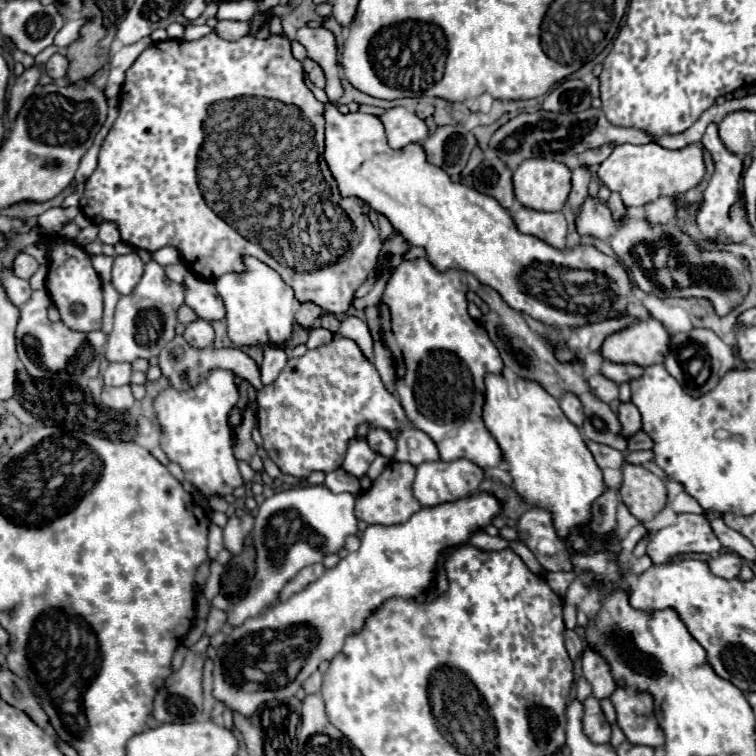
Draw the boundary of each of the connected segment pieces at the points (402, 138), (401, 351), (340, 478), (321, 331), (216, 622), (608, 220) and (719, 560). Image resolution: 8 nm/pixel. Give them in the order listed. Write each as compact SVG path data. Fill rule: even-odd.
M404 107L388 109L384 115L380 115L380 121L386 129L386 137L392 149L402 149L408 143L420 143L428 137L428 127L424 119L416 117Z
M422 257L422 259L414 259L414 261L402 261L400 267L394 271L392 279L388 281L386 285L386 291L382 295L382 301L378 303L378 315L380 315L380 327L382 327L382 339L384 343L388 345L392 357L394 357L394 363L396 363L396 395L402 403L402 409L410 421L412 427L424 431L438 447L440 451L440 459L444 461L452 461L452 459L468 459L472 463L476 463L478 467L482 469L488 469L488 467L496 467L500 461L502 461L502 451L500 447L496 445L496 441L492 439L492 435L488 433L488 429L484 427L482 423L482 403L484 403L484 393L486 393L486 387L484 387L484 377L488 373L502 373L504 369L504 363L500 359L500 353L496 351L496 345L492 343L492 339L488 339L488 331L484 331L484 327L478 327L478 323L468 315L468 299L466 299L466 283L462 281L462 273L458 269L448 269L448 271L436 271L432 267L432 263Z
M336 469L336 471L328 473L328 475L326 475L326 481L324 481L324 485L326 485L328 489L332 489L334 493L348 491L348 493L354 493L354 495L358 495L358 493L362 491L360 479L356 479L356 477L352 477L352 475L344 473L342 469Z
M312 327L312 329L310 329L310 333L308 333L306 347L308 347L308 349L320 347L320 345L324 345L324 343L332 341L332 337L334 337L334 335L332 335L328 329L324 329L324 327Z
M210 607L210 613L208 613L208 619L206 619L206 635L214 635L218 633L222 627L226 625L226 613L222 609L216 609L216 607Z
M588 197L584 201L584 205L578 211L578 219L576 219L576 229L582 235L592 235L598 239L608 239L610 235L614 235L618 231L618 227L622 225L622 219L614 219L612 213L608 211L608 207L604 203L600 203L598 199Z
M718 553L714 555L710 561L708 561L708 567L714 575L722 577L722 579L734 579L738 573L740 573L740 567L742 567L742 559L734 553Z

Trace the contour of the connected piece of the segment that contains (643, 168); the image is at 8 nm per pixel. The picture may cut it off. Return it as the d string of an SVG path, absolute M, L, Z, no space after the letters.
M658 143L616 145L610 157L604 163L600 163L600 169L598 169L600 181L610 191L620 193L626 207L642 207L650 201L656 201L662 195L674 197L674 195L686 193L688 189L696 187L702 181L704 173L706 173L706 167L704 167L700 145L688 145L684 149L672 151L672 149L660 147Z

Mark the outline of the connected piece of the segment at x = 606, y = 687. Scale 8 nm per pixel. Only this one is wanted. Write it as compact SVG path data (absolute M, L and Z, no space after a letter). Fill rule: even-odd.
M586 649L584 651L584 657L582 657L582 671L584 671L584 677L586 681L592 685L592 695L596 699L606 699L612 695L612 691L616 689L616 683L610 675L610 667L608 663L592 649Z

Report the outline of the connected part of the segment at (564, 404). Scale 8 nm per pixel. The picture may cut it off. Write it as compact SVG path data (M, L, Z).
M562 395L560 397L560 409L564 411L564 415L576 425L576 427L582 427L582 421L584 421L584 411L582 411L582 403L578 399L578 395Z

